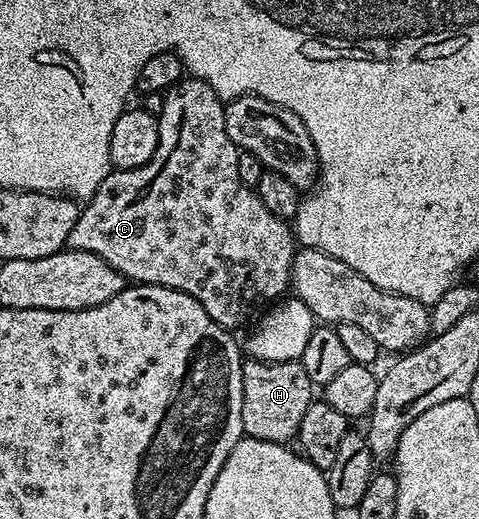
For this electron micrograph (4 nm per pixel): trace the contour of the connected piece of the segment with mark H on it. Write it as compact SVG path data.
M246 360L241 367L243 379L243 427L244 436L254 437L267 443L284 445L292 442L299 431L299 423L303 423L303 414L315 400L315 387L311 379L307 379L307 371L303 371L300 361L255 361Z

